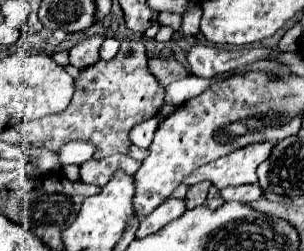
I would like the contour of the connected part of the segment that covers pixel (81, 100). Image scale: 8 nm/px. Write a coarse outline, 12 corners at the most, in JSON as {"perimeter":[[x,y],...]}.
{"perimeter":[[144,44],[80,68],[64,112],[22,122],[52,152],[90,142],[94,160],[128,154],[166,88]]}

